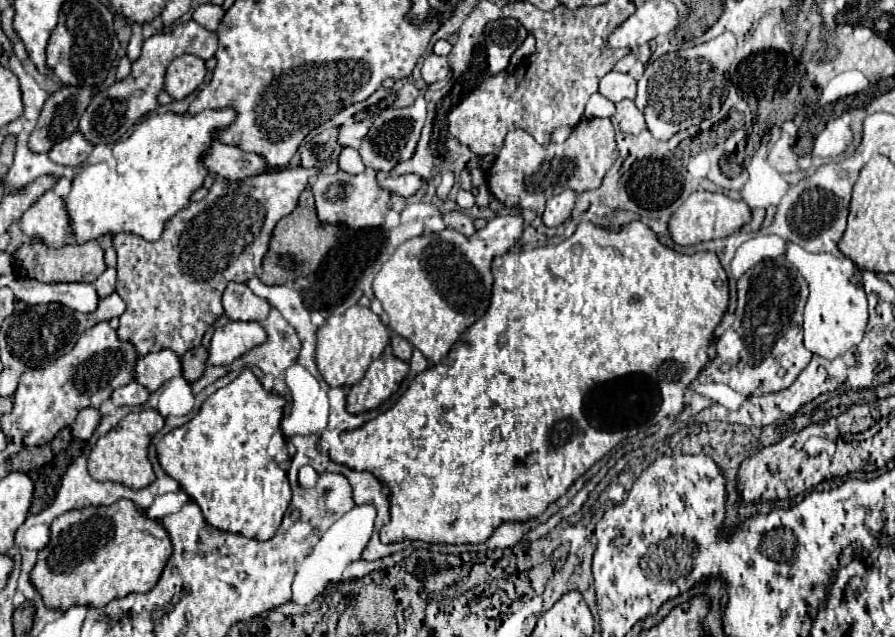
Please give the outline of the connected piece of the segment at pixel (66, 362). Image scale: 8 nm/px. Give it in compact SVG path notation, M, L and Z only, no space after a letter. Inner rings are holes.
M97 323L79 337L73 351L59 357L53 365L45 369L27 369L21 375L19 387L13 395L13 409L1 415L3 433L11 441L21 437L23 445L49 443L63 427L75 423L79 411L87 407L99 409L117 387L127 385L133 379L135 361L137 353L133 345L119 341L109 323Z

